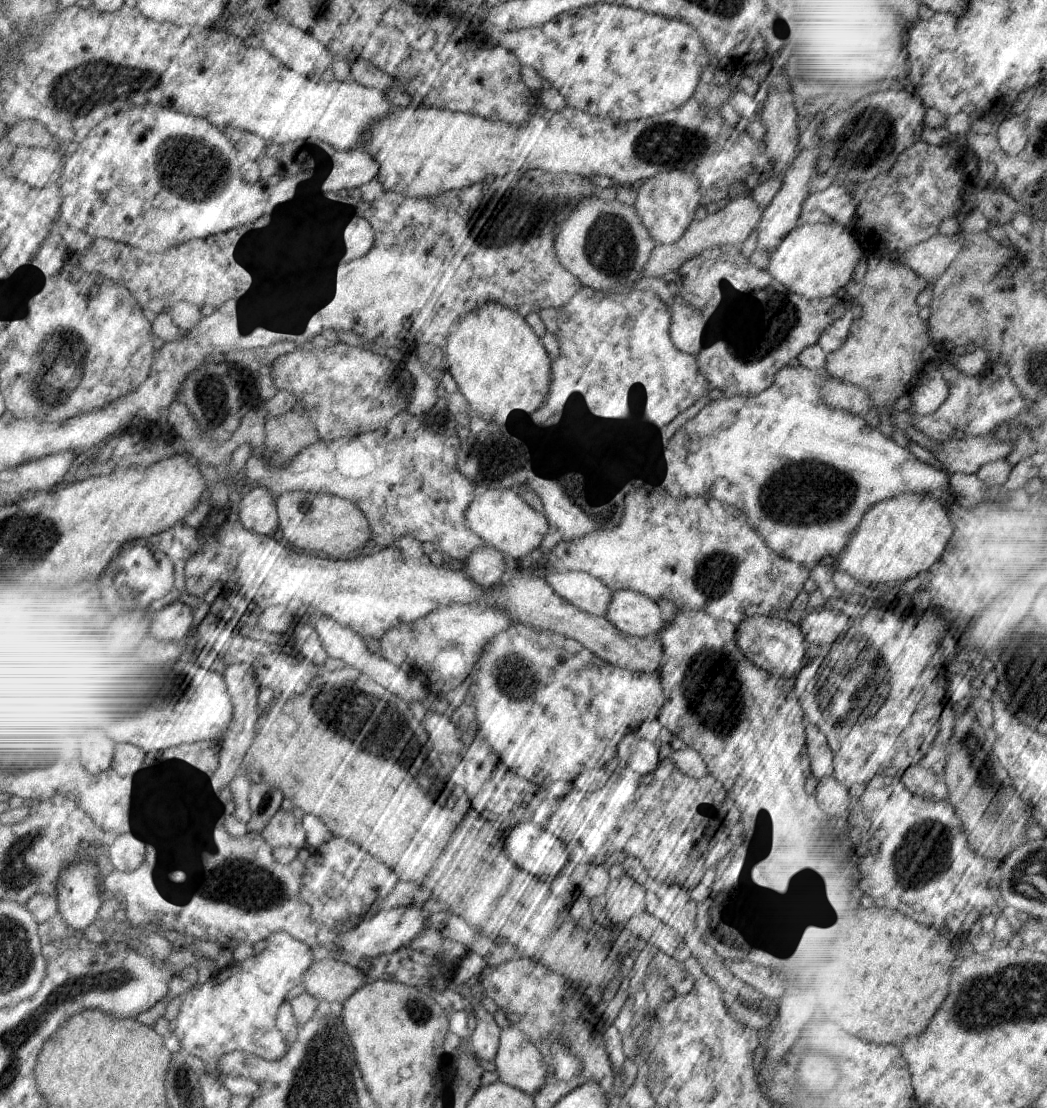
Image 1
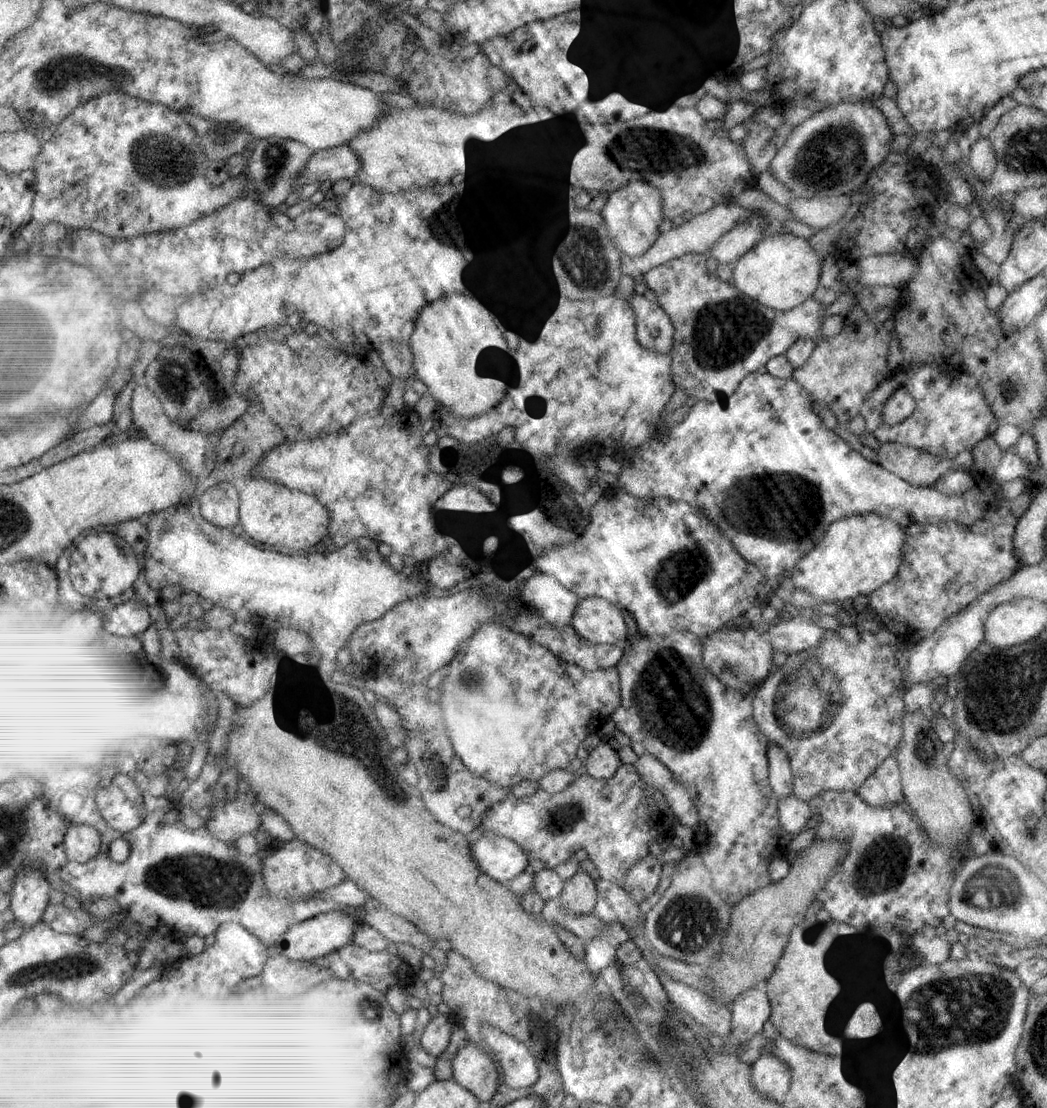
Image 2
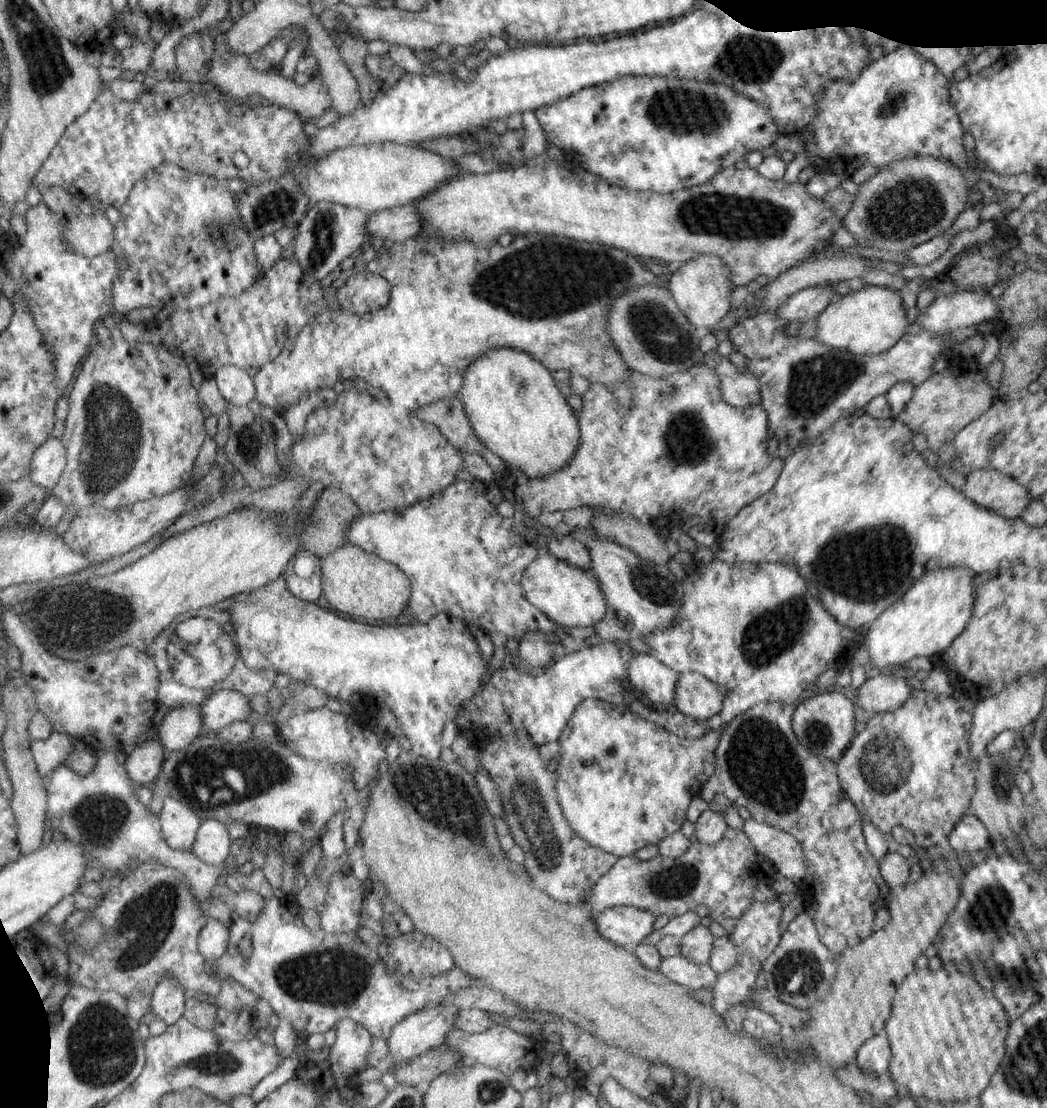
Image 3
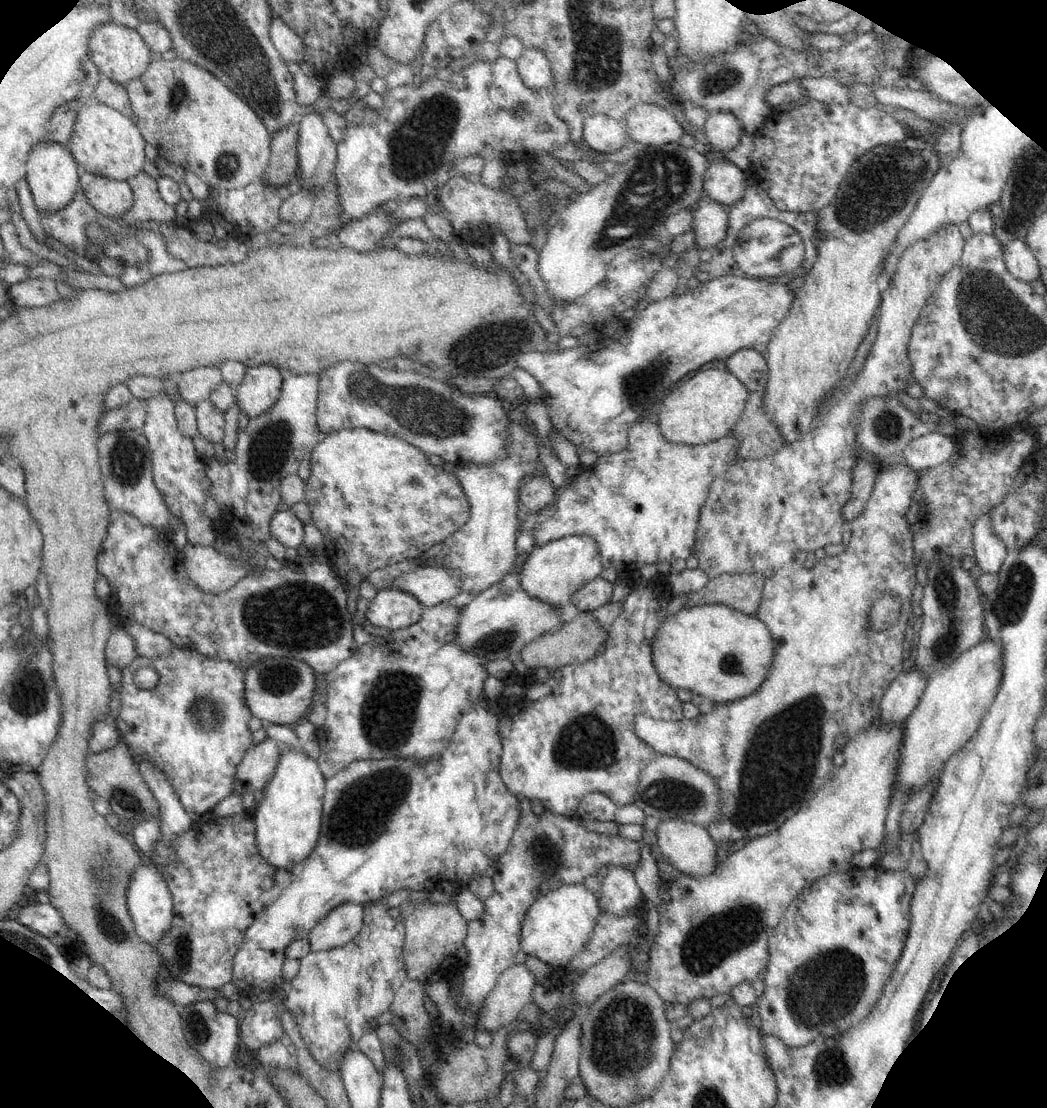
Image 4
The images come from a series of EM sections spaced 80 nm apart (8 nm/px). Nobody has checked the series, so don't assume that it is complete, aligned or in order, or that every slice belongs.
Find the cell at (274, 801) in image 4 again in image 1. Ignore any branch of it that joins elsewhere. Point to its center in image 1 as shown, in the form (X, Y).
(900, 538)

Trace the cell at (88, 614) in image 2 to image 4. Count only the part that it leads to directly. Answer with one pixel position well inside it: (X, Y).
(723, 183)

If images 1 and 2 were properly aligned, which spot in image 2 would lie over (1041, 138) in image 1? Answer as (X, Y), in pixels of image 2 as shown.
(1015, 154)

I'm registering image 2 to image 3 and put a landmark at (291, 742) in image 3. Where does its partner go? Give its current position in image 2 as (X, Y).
(183, 659)

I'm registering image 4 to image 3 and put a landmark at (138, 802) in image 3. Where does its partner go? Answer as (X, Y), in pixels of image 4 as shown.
(698, 109)

